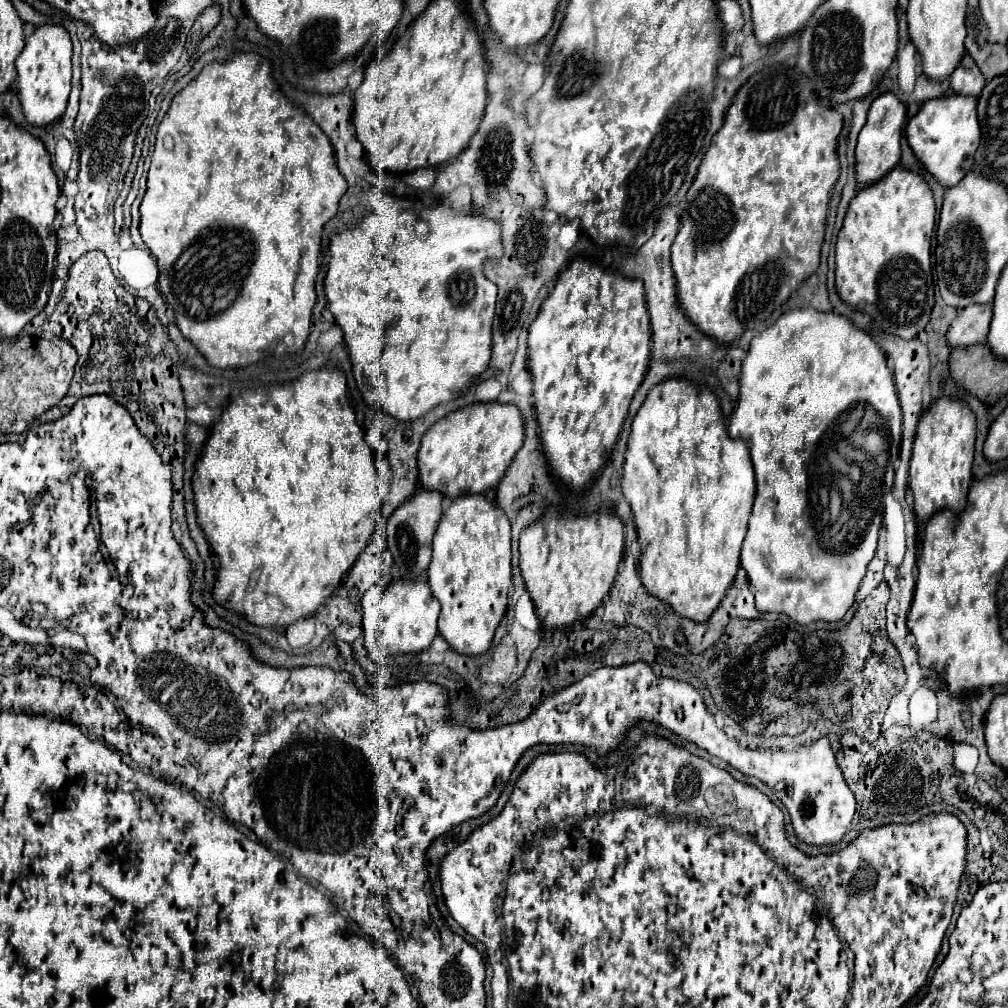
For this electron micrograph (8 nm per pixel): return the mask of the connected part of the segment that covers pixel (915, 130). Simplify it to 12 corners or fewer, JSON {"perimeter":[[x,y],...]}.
{"perimeter":[[976,97],[926,101],[906,139],[940,185],[956,185],[980,143]]}

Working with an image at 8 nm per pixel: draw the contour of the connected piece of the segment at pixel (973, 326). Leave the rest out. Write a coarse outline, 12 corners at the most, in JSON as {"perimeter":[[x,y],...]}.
{"perimeter":[[992,303],[958,311],[948,345],[986,343]]}

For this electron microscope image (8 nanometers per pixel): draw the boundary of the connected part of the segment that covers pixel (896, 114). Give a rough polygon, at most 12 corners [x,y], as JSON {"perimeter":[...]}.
{"perimeter":[[882,93],[856,145],[860,187],[900,161],[906,105]]}

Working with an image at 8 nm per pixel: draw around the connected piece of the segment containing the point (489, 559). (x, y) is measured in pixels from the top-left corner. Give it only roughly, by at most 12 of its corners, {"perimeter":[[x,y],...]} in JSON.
{"perimeter":[[480,493],[440,517],[438,633],[482,655],[512,585],[508,517]]}

